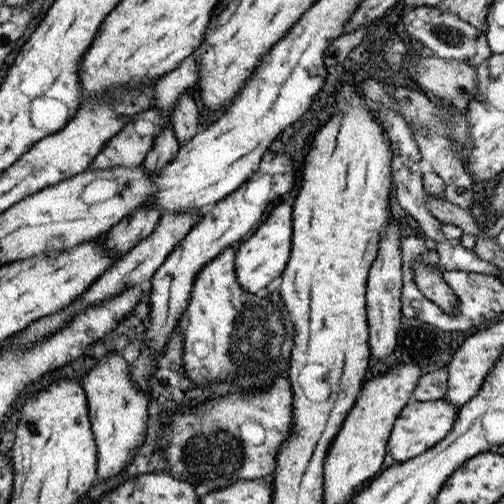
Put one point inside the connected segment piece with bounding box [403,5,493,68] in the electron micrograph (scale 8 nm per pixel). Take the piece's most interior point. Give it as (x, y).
(446, 35)

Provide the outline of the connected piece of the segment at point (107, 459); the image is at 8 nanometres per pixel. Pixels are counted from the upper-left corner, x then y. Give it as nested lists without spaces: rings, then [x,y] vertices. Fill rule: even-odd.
[[[112,352],[112,356],[107,354],[101,358],[81,383],[87,396],[90,422],[98,451],[97,480],[109,480],[117,476],[120,470],[134,461],[146,440],[149,397],[131,380],[129,366],[122,353]]]

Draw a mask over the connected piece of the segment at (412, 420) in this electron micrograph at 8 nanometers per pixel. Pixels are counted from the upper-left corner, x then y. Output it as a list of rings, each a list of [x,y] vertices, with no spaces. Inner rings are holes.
[[[446,399],[409,402],[398,413],[394,421],[391,435],[387,442],[387,452],[396,463],[404,463],[406,460],[421,456],[450,434],[458,411],[457,406],[454,406]]]

